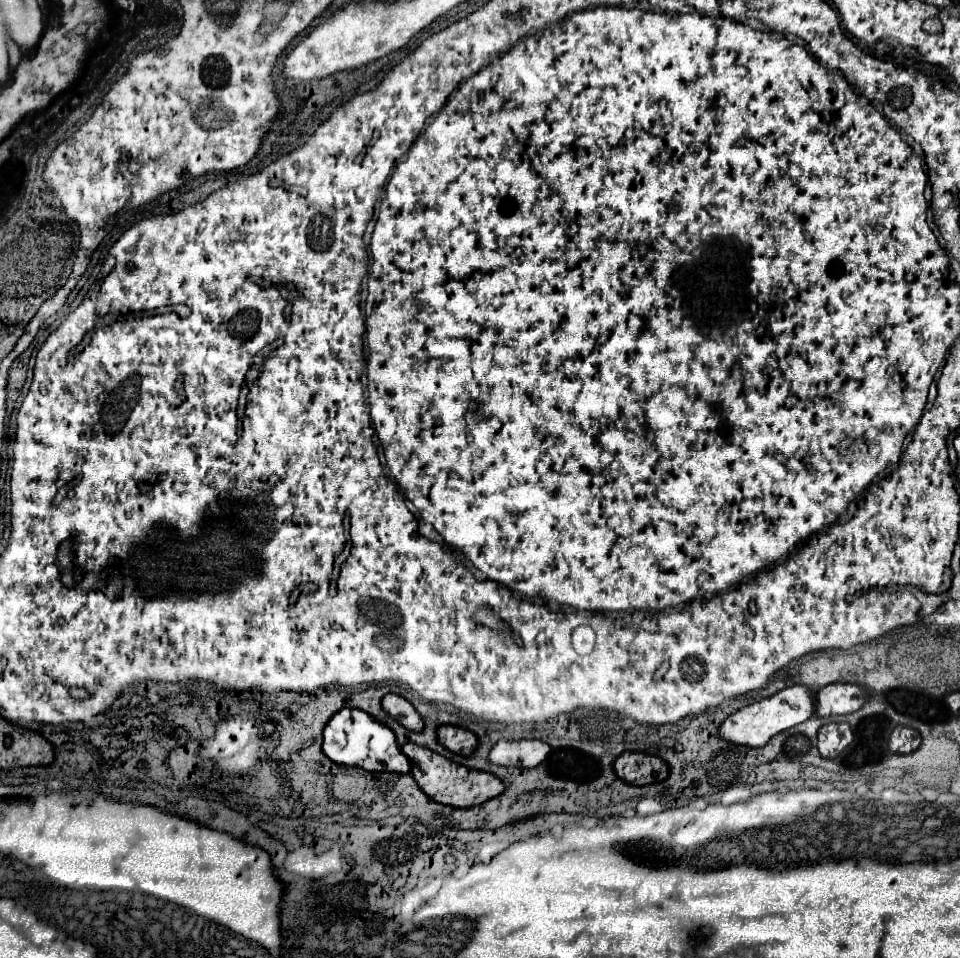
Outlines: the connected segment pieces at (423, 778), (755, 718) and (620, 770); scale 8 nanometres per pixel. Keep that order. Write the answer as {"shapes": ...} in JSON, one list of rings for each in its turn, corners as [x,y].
{"shapes":[[[[408,742],[402,752],[406,754],[406,758],[412,762],[414,766],[414,780],[418,782],[418,786],[424,790],[424,794],[428,798],[432,798],[434,802],[442,802],[446,806],[454,806],[454,808],[472,808],[478,806],[486,800],[492,800],[496,796],[500,796],[504,792],[504,784],[500,778],[496,778],[494,774],[488,772],[480,772],[480,770],[470,770],[466,766],[460,766],[456,762],[450,762],[448,758],[422,748],[418,744]]],[[[790,686],[790,688],[784,688],[782,692],[770,696],[770,698],[764,698],[756,704],[744,706],[744,708],[736,710],[734,714],[730,714],[720,724],[718,734],[724,740],[732,740],[734,744],[758,748],[758,746],[764,746],[774,734],[808,720],[812,714],[814,714],[814,694],[806,686]]],[[[624,752],[614,762],[614,772],[620,780],[636,786],[654,784],[658,780],[664,780],[668,776],[668,766],[664,760],[640,754],[640,752]]]]}

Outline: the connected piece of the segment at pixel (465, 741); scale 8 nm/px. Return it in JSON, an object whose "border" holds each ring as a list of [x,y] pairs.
{"border":[[[438,726],[438,742],[448,748],[452,754],[468,756],[474,752],[478,740],[470,730],[458,728],[458,726]]]}

